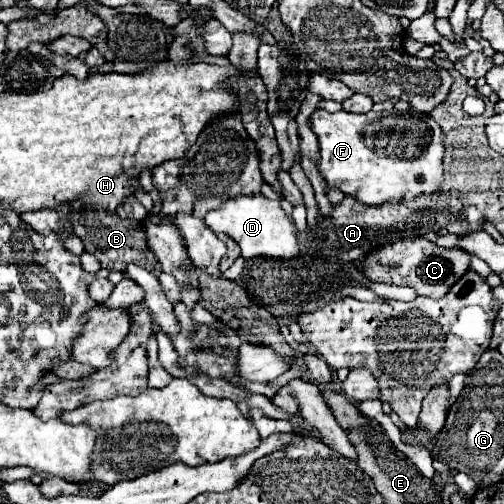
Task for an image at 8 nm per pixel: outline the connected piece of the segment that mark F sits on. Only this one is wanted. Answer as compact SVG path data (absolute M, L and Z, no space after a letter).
M344 109L330 113L330 111L314 111L310 115L310 129L318 137L318 171L322 173L326 185L332 189L340 189L344 195L350 195L364 205L382 205L388 201L408 201L414 197L432 195L442 179L442 157L444 147L440 141L440 125L430 115L420 115L418 111L370 111L364 115L354 115Z

